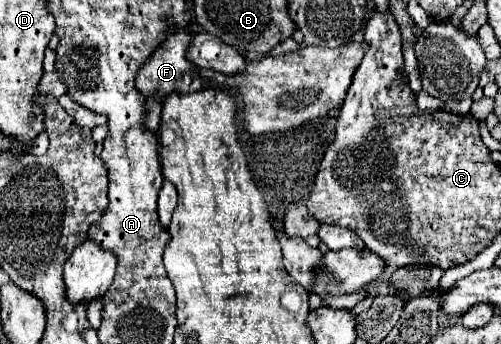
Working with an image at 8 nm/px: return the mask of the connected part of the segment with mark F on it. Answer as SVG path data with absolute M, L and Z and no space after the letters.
M172 29L166 43L162 43L162 47L158 47L142 65L142 71L136 77L136 89L144 95L144 97L156 97L160 103L164 103L164 99L170 93L178 93L178 95L186 95L186 93L196 93L202 89L202 81L194 71L194 65L186 59L186 47L190 43L190 35L186 35L186 29Z

